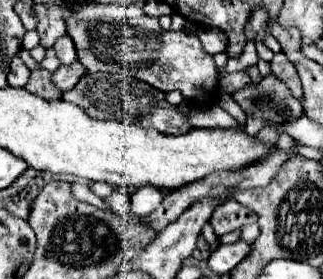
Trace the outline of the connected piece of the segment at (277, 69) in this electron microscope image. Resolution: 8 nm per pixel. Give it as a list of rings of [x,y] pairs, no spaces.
[[[277,53],[271,61],[271,71],[275,77],[283,79],[289,85],[291,95],[295,95],[295,99],[299,99],[303,103],[303,87],[301,87],[301,79],[297,75],[297,69],[293,67],[291,61],[285,59],[283,53]]]

